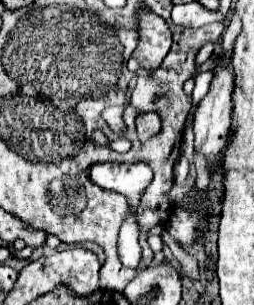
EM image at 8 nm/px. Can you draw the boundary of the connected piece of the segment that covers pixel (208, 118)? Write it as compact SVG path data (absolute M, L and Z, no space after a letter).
M218 59L210 91L202 99L202 103L200 103L200 107L196 109L196 115L194 115L194 135L196 135L194 145L196 145L196 151L202 153L208 163L214 163L218 159L218 155L224 149L226 139L228 139L230 111L232 111L232 101L230 101L232 89L234 89L234 73L232 73L228 63L222 63L222 59Z

